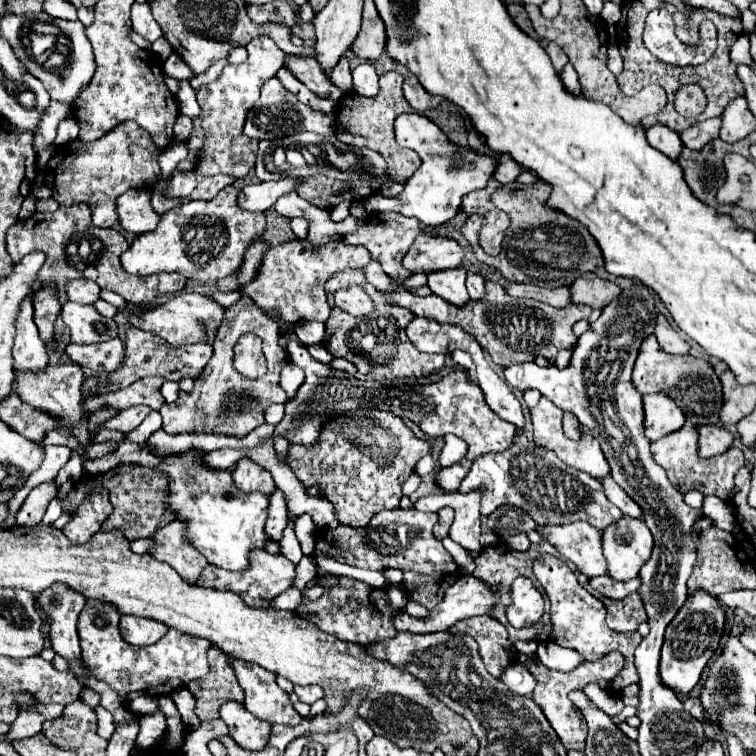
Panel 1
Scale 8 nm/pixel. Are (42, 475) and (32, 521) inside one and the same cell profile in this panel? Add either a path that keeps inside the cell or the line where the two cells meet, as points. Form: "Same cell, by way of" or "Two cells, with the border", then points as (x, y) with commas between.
Two cells, with the border (15, 526), (16, 513), (30, 494), (30, 491), (42, 483), (55, 481)

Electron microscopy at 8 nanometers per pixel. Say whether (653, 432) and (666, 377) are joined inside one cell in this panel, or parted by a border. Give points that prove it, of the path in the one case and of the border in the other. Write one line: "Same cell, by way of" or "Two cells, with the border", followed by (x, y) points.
Two cells, with the border (643, 396), (652, 393), (664, 393), (672, 401), (675, 401), (675, 404), (682, 410), (682, 413), (686, 416), (686, 423)

